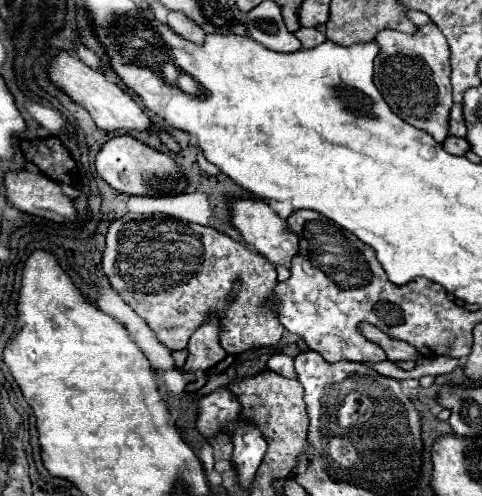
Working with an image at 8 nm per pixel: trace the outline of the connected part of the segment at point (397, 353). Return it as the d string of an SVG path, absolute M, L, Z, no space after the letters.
M362 322L362 324L358 326L358 330L360 330L362 336L366 336L366 338L372 340L374 344L378 344L378 346L386 352L386 358L388 358L390 362L408 362L408 360L416 362L416 360L420 358L418 350L416 350L414 346L386 336L384 332L380 332L380 330L378 330L376 326L372 326L372 324Z

